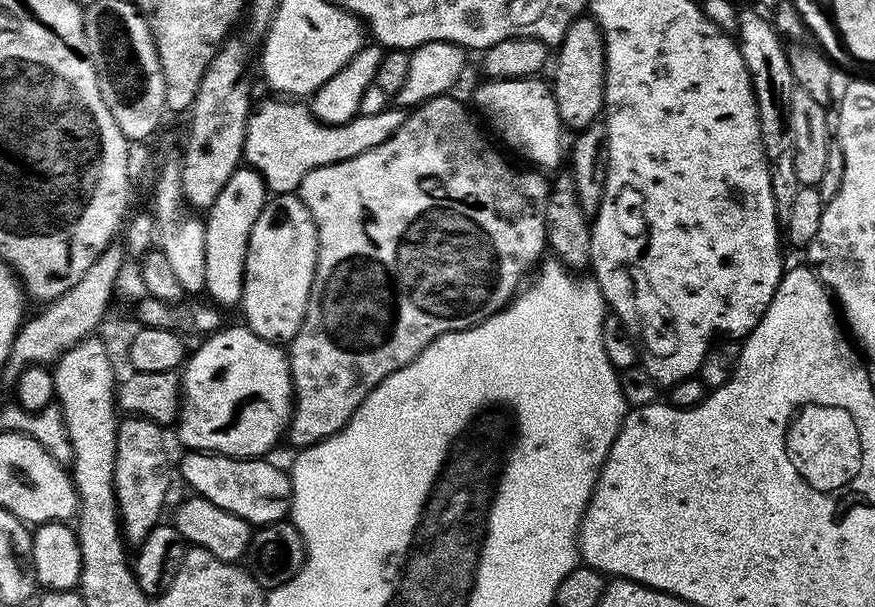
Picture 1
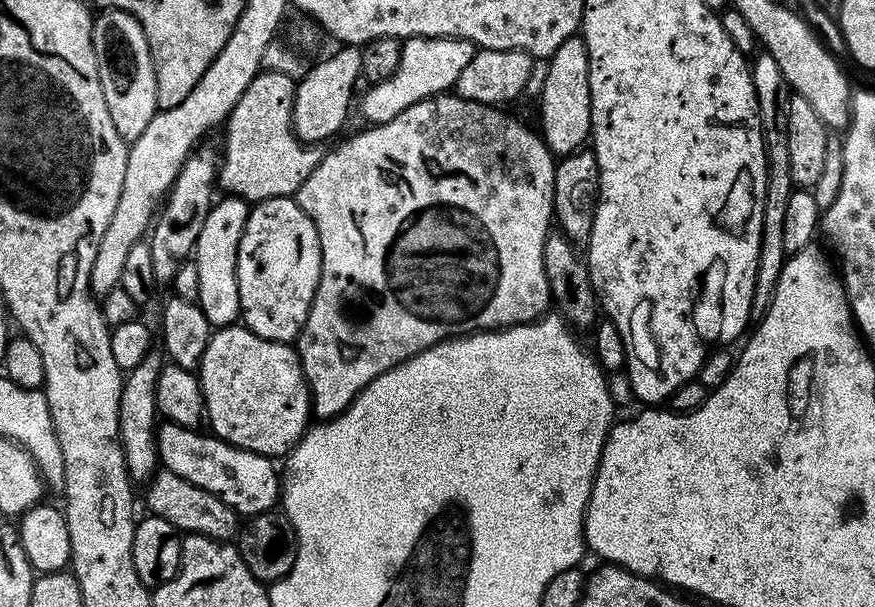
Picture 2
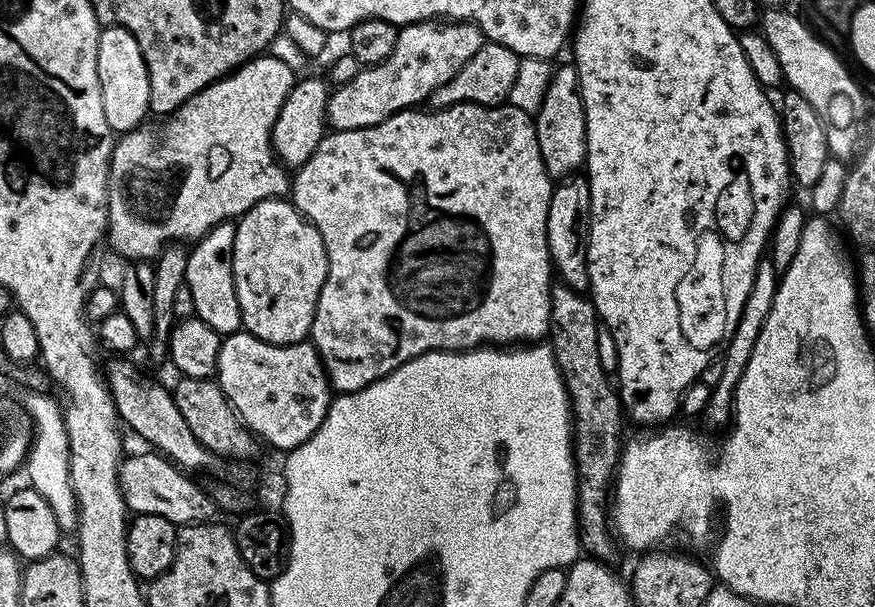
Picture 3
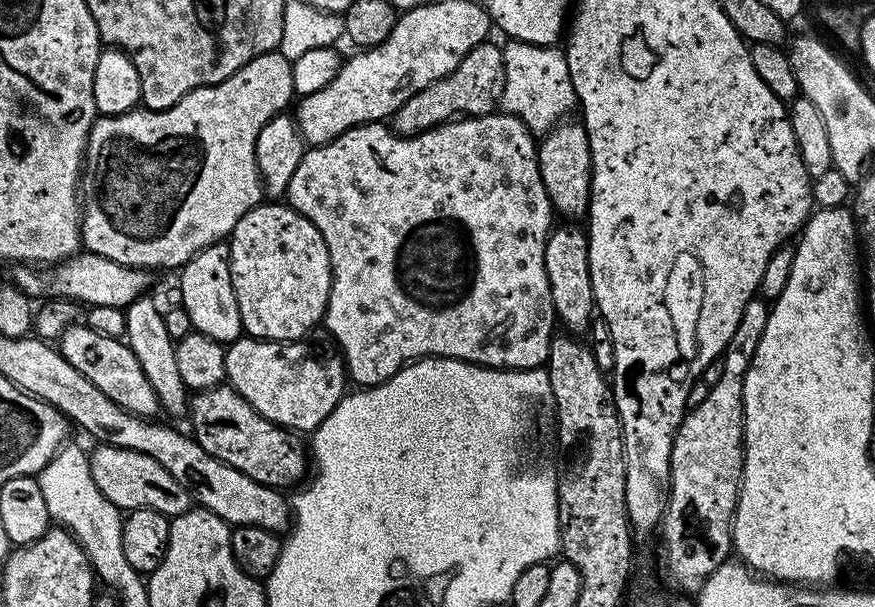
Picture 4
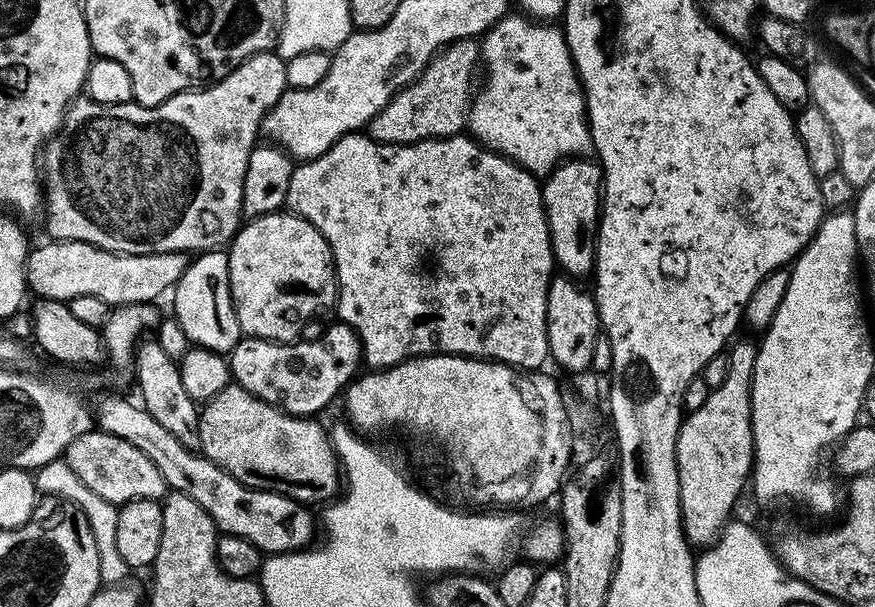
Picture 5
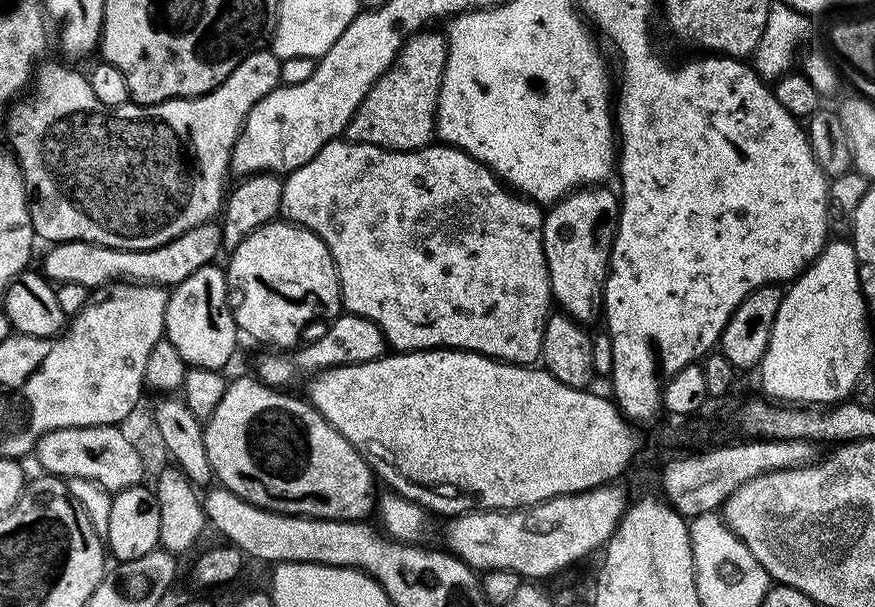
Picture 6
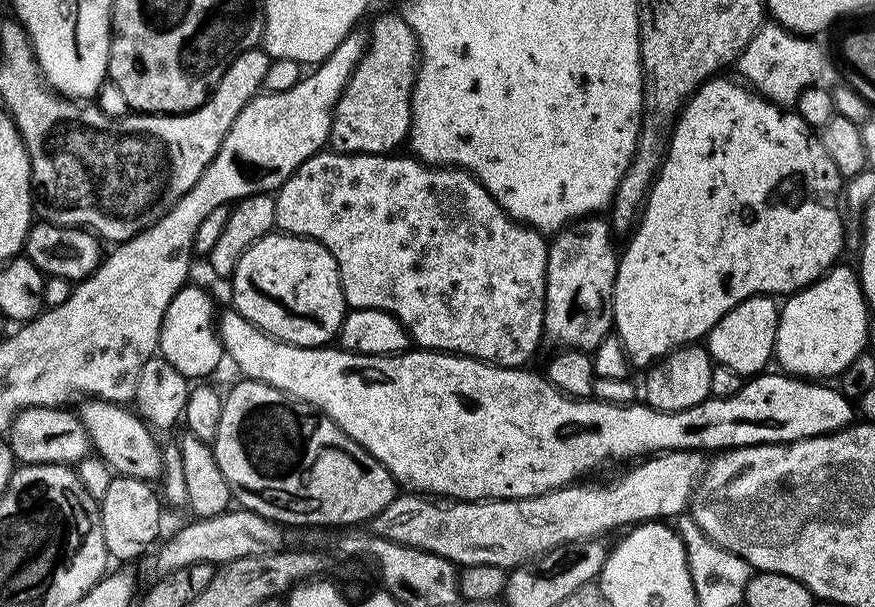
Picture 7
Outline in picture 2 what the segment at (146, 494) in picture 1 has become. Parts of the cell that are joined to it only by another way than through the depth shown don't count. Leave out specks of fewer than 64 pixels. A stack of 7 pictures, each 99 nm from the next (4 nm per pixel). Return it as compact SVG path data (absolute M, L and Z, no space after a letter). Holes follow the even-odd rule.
M159 351L148 352L138 366L127 369L120 386L120 441L124 451L124 461L128 467L128 476L133 482L151 480L160 464L160 454L156 445L158 431L156 391L158 374L164 369L165 363L165 357Z

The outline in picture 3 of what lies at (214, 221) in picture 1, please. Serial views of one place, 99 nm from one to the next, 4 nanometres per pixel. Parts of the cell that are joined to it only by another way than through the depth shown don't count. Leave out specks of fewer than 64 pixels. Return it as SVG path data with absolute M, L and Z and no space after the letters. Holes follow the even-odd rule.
M225 222L214 226L202 239L195 241L188 254L184 276L184 284L194 297L195 319L206 322L206 326L210 326L221 334L239 332L242 328L238 294L234 290L232 273L235 233L235 223Z

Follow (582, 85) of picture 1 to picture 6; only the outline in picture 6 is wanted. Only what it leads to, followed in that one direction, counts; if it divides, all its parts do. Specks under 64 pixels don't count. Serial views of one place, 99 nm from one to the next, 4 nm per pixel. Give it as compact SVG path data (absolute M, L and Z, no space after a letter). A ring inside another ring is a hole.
M581 186L575 192L570 192L555 204L551 205L544 212L544 225L542 226L542 246L546 254L546 262L548 263L548 280L552 283L553 301L568 315L573 316L579 324L591 325L591 320L600 320L604 311L604 283L608 277L608 264L612 260L612 243L616 237L616 223L620 221L620 202L615 191L612 192L608 186Z

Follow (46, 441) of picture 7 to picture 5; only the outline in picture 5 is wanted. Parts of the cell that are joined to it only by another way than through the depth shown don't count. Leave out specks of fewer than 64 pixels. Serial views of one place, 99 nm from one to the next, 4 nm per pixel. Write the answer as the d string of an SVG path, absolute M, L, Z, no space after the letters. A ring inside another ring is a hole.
M93 430L82 434L74 442L70 442L66 453L70 470L98 494L98 498L106 498L106 502L117 506L131 500L163 501L169 491L168 483L162 478L162 470L138 450L138 446L130 446L130 442L122 442L122 438L114 438L114 434L106 434Z

